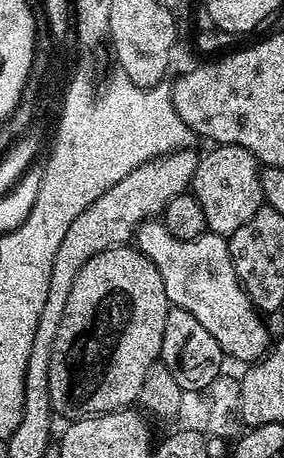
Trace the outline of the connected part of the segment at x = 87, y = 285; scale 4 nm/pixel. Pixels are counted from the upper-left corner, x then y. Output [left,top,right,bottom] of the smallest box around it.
[48,245,172,420]

